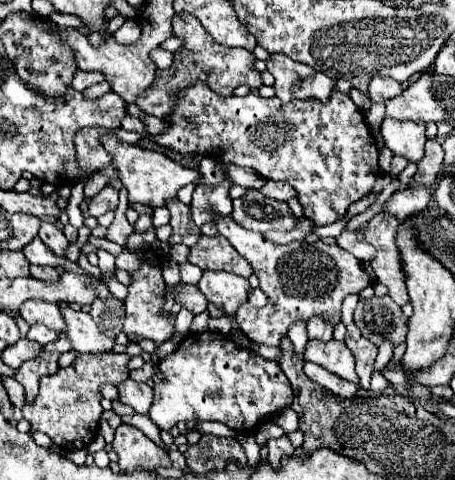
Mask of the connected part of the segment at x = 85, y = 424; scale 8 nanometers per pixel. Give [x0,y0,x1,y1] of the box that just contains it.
[23,352,129,450]

